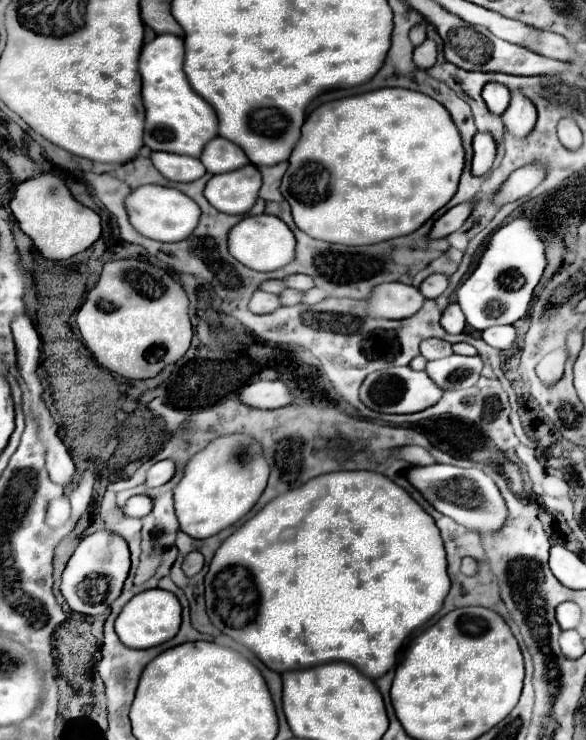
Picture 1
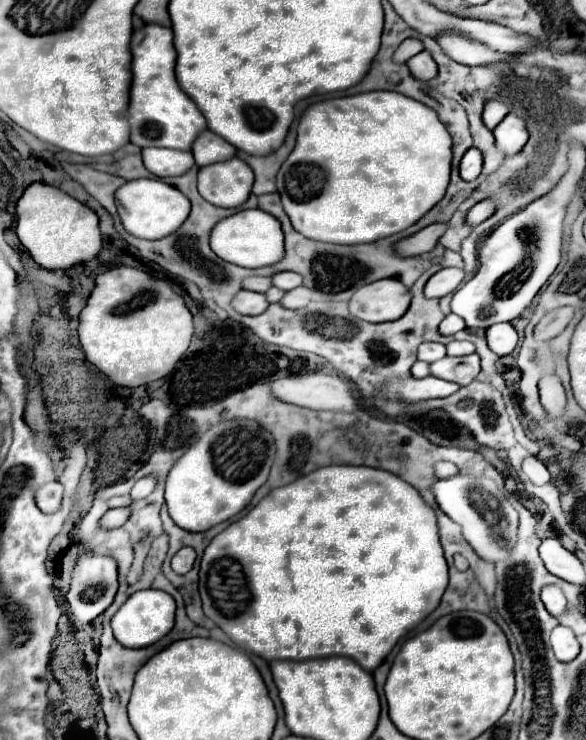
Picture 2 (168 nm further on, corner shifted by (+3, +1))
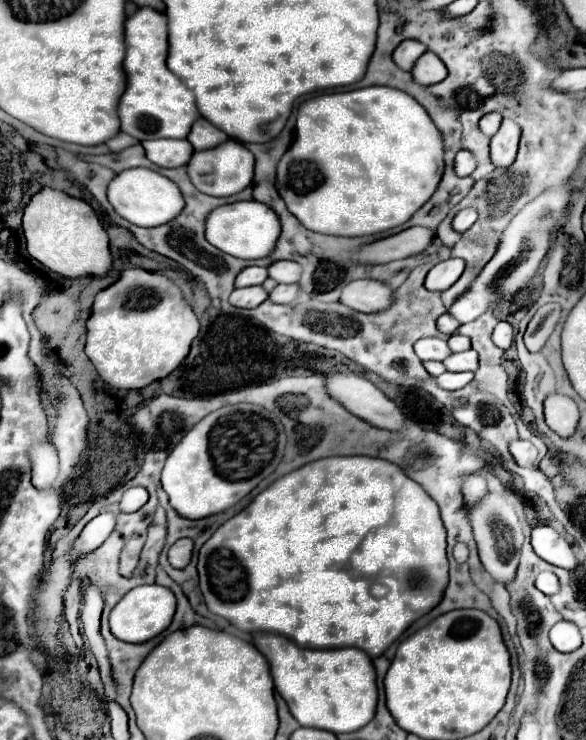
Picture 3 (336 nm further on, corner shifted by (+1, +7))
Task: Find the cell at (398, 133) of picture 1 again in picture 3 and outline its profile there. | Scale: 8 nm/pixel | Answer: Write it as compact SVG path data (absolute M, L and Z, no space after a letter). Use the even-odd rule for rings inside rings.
M368 86L352 92L336 92L310 98L298 108L294 142L278 164L276 188L288 210L312 232L332 236L368 236L396 228L434 194L444 172L442 132L434 128L430 114L402 90Z

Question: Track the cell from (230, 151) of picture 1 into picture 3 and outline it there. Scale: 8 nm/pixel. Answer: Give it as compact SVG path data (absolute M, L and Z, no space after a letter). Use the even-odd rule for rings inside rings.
M198 118L188 134L188 140L190 144L194 146L194 150L210 150L210 148L216 148L218 144L224 144L228 140L228 136L216 128L214 124L210 124L208 120L204 118Z

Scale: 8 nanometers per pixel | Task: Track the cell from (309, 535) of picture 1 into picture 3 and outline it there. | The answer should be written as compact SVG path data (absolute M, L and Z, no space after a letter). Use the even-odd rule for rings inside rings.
M368 456L322 458L272 482L264 492L260 492L252 500L250 506L246 506L240 514L224 522L212 534L212 538L200 548L200 554L198 554L200 588L208 610L216 616L226 618L242 632L280 634L296 642L300 648L354 646L370 654L370 658L378 658L388 650L388 646L394 640L398 640L398 636L414 620L428 614L442 600L448 584L448 558L444 552L444 544L446 544L446 530L438 512L438 504L434 504L434 500L426 494L426 490L418 482L408 478L396 464L380 458L368 458ZM254 596L262 596L262 604L266 604L266 612L270 612L270 616L258 616L258 604L254 604Z

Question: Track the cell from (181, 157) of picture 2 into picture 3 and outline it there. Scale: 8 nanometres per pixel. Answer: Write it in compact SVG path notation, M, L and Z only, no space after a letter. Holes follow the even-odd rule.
M146 140L146 156L160 168L178 168L188 164L194 148L188 140Z

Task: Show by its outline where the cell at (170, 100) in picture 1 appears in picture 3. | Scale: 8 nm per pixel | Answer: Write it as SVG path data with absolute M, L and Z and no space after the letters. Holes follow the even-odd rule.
M140 8L132 18L126 20L126 60L124 70L128 76L126 92L120 98L118 114L122 132L144 142L148 136L164 138L186 138L190 124L198 120L200 112L194 104L194 94L178 76L166 66L168 56L168 20L164 14L152 8Z

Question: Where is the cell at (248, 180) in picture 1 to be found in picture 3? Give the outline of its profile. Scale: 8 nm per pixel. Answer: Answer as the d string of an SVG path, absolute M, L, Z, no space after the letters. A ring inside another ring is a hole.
M228 140L220 144L218 148L204 150L204 152L194 152L190 162L188 162L188 176L192 184L210 196L232 196L242 192L246 186L252 184L254 176L254 156L252 152L236 140Z

